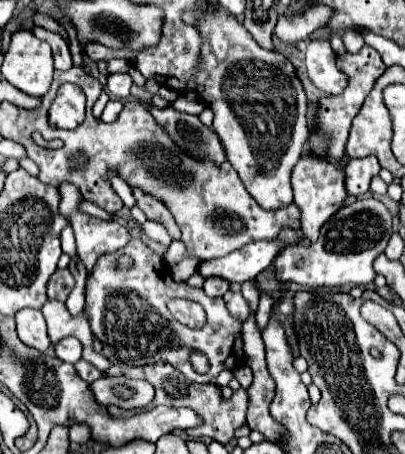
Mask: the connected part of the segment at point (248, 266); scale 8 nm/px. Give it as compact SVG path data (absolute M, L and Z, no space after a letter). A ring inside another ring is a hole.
M284 228L280 230L280 236L276 240L258 240L250 242L240 250L234 250L222 258L206 260L200 264L200 274L204 278L210 276L220 276L226 278L228 282L246 282L256 278L260 272L264 272L270 264L272 258L284 248L298 242L298 228Z

